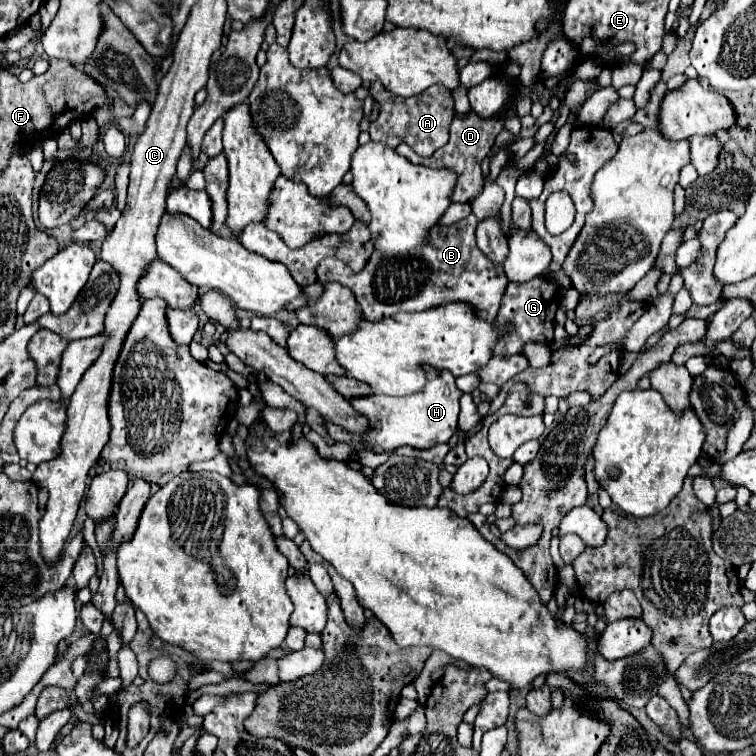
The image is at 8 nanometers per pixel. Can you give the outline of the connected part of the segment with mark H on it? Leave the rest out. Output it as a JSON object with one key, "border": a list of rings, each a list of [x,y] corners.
{"border":[[[424,368],[428,384],[422,392],[414,396],[384,396],[372,394],[368,398],[354,398],[350,400],[352,406],[368,416],[372,430],[366,436],[368,444],[372,444],[378,452],[394,450],[398,446],[412,446],[412,448],[428,448],[436,444],[448,442],[456,428],[458,428],[458,414],[460,414],[460,396],[462,392],[456,386],[456,378],[448,370]]]}

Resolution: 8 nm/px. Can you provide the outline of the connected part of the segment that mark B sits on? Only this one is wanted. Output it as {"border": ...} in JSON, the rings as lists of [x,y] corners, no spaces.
{"border":[[[470,214],[450,226],[432,228],[432,244],[408,254],[382,256],[374,252],[362,272],[352,272],[342,260],[326,258],[318,264],[318,282],[348,286],[362,306],[366,320],[384,320],[398,312],[428,310],[448,302],[470,302],[484,320],[494,320],[508,278],[500,264],[492,264],[476,244],[476,216]]]}

